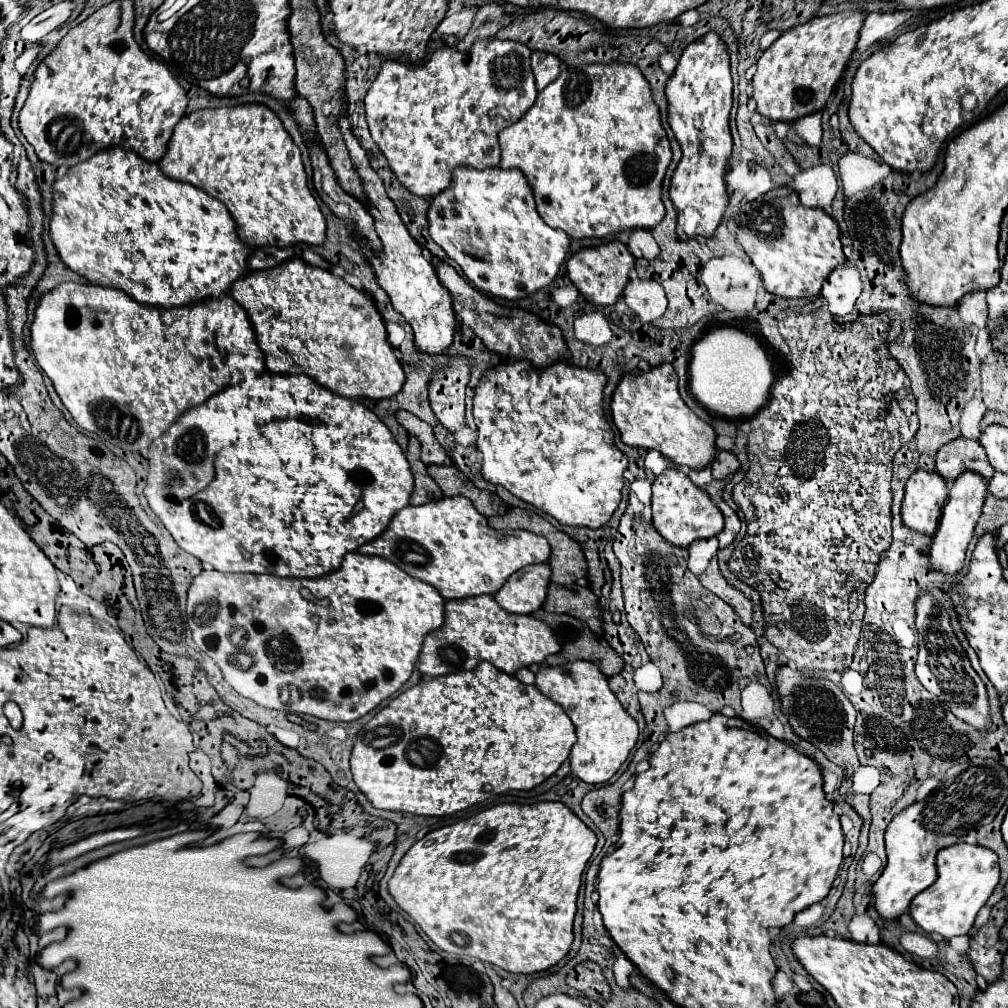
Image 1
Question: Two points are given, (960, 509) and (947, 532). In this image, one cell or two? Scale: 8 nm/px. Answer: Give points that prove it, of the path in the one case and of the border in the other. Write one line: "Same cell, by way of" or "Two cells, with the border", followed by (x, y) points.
Same cell, by way of (959, 520)

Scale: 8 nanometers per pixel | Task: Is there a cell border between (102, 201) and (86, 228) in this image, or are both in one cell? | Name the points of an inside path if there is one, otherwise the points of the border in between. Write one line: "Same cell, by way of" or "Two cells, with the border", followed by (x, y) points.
Same cell, by way of (113, 212)

